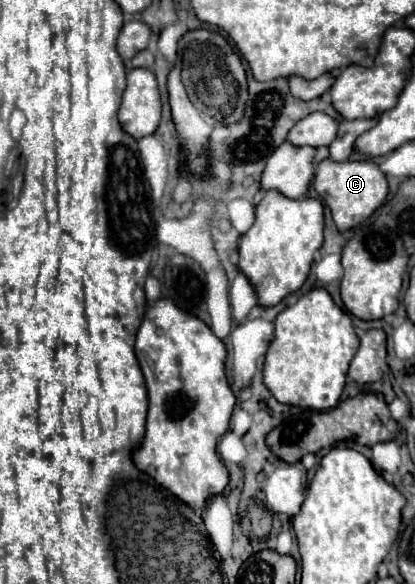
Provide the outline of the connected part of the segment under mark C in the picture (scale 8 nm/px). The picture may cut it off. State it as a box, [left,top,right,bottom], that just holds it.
[315,159,389,231]

